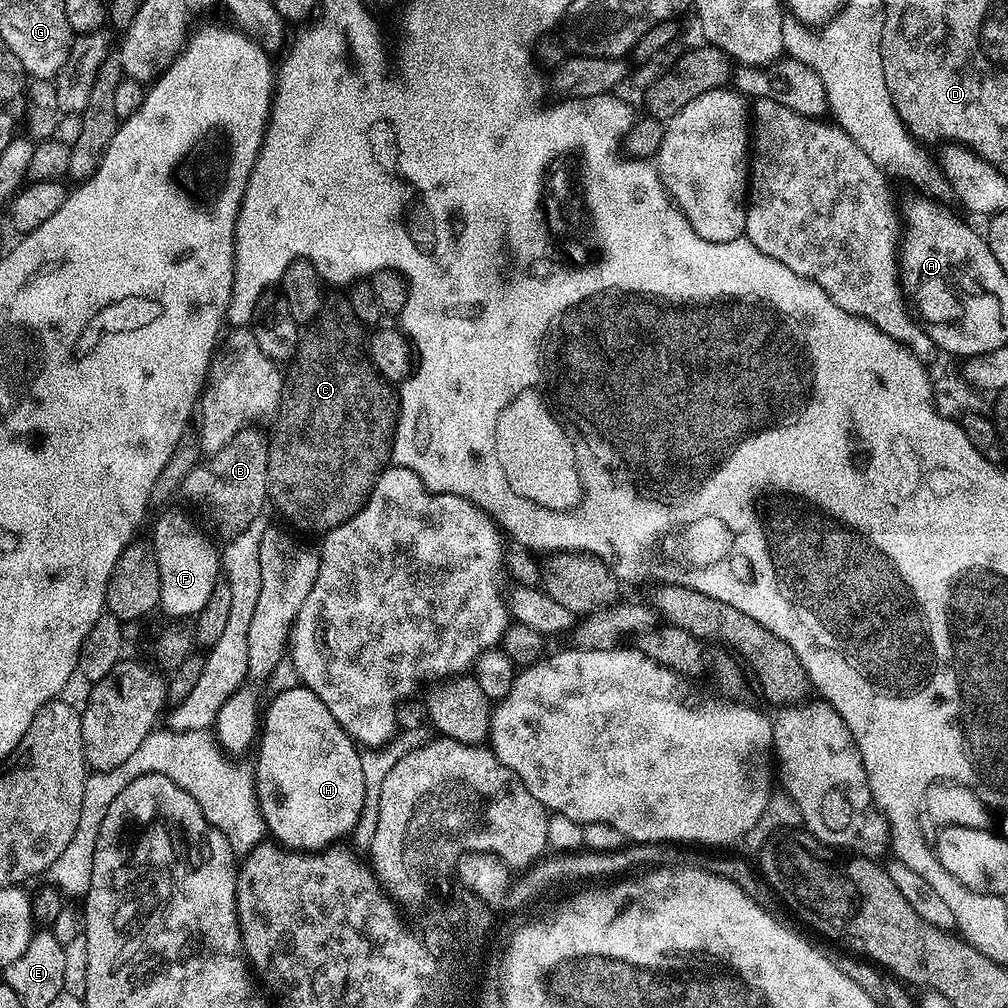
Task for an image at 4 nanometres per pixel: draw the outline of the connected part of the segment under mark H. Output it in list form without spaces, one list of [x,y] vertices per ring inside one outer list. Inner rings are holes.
[[[295,686],[296,688],[284,688],[272,701],[268,704],[268,709],[262,712],[262,731],[258,736],[258,747],[260,753],[256,756],[256,768],[254,767],[254,779],[256,782],[256,800],[260,803],[260,813],[264,819],[264,827],[269,833],[272,832],[277,841],[283,844],[283,847],[293,850],[323,850],[340,836],[347,837],[351,833],[355,824],[359,820],[360,811],[364,804],[364,795],[366,794],[366,784],[363,774],[362,752],[358,744],[351,736],[348,735],[342,725],[334,718],[334,714],[330,714],[330,710],[326,710],[326,702],[322,702],[322,698],[318,698],[318,694],[314,694],[314,690],[303,686]]]

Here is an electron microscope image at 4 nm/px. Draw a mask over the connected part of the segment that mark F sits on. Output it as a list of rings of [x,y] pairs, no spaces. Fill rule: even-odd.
[[[187,511],[184,512],[168,512],[158,517],[156,540],[152,544],[160,575],[159,611],[172,616],[168,618],[195,618],[202,606],[210,602],[210,594],[222,576],[218,548],[211,544],[213,541],[205,535],[201,525]]]

